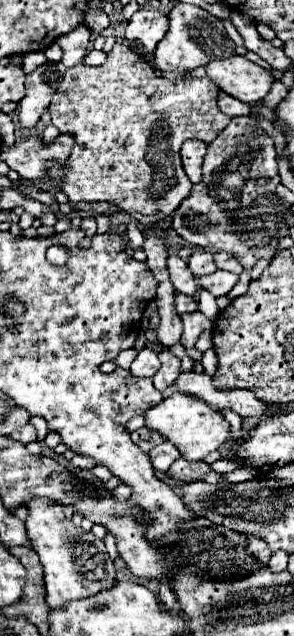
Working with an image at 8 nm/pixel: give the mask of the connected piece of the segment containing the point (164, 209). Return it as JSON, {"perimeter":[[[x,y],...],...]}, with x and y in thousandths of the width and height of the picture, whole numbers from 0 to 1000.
{"perimeter":[[[391,69],[344,104],[282,101],[221,110],[214,129],[167,164],[167,179],[180,198],[194,198],[201,208],[241,211],[255,226],[214,261],[201,255],[160,258],[160,277],[201,286],[241,318],[378,318],[439,336],[466,336],[486,355],[520,355],[588,336],[609,318],[650,302],[656,289],[609,248],[616,226],[636,217],[677,217],[711,226],[786,189],[738,170],[738,148],[745,138],[711,123],[602,123],[588,129],[534,123],[507,97],[480,97],[432,72]]]}

